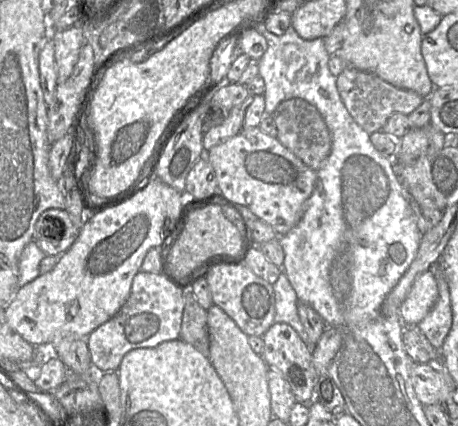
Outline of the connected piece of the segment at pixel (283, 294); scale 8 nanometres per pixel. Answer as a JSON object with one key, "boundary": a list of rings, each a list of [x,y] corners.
{"boundary":[[[282,271],[278,280],[273,284],[273,288],[276,307],[274,321],[288,323],[291,325],[308,345],[313,354],[316,344],[310,341],[309,336],[300,320],[298,313],[299,298],[285,271]]]}

